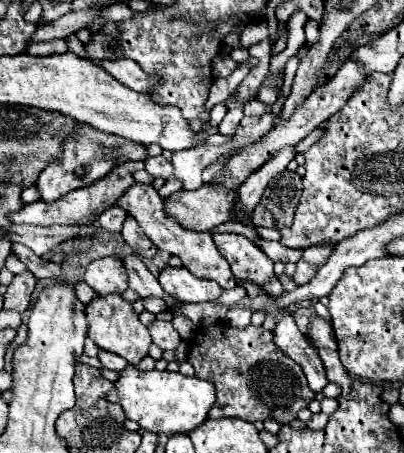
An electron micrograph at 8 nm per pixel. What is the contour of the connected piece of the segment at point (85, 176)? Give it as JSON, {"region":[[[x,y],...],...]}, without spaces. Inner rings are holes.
{"region":[[[81,125],[81,129],[79,129],[73,137],[69,137],[69,139],[65,141],[65,147],[63,147],[61,157],[59,157],[55,163],[47,165],[47,167],[41,171],[41,175],[39,175],[37,183],[35,183],[41,201],[51,203],[51,201],[57,201],[59,197],[63,197],[65,193],[69,193],[69,191],[73,191],[73,189],[81,189],[81,187],[93,185],[95,181],[103,179],[103,177],[111,171],[111,167],[115,165],[115,161],[117,161],[119,157],[123,157],[123,159],[127,159],[127,161],[143,161],[143,159],[145,159],[145,147],[143,147],[143,145],[137,145],[137,143],[133,143],[133,141],[115,137],[115,135],[101,133],[101,131],[97,131],[97,129],[89,127],[89,125]],[[99,147],[111,147],[111,149],[115,151],[113,157],[111,157],[111,159],[103,157],[101,151],[99,151]]]}

